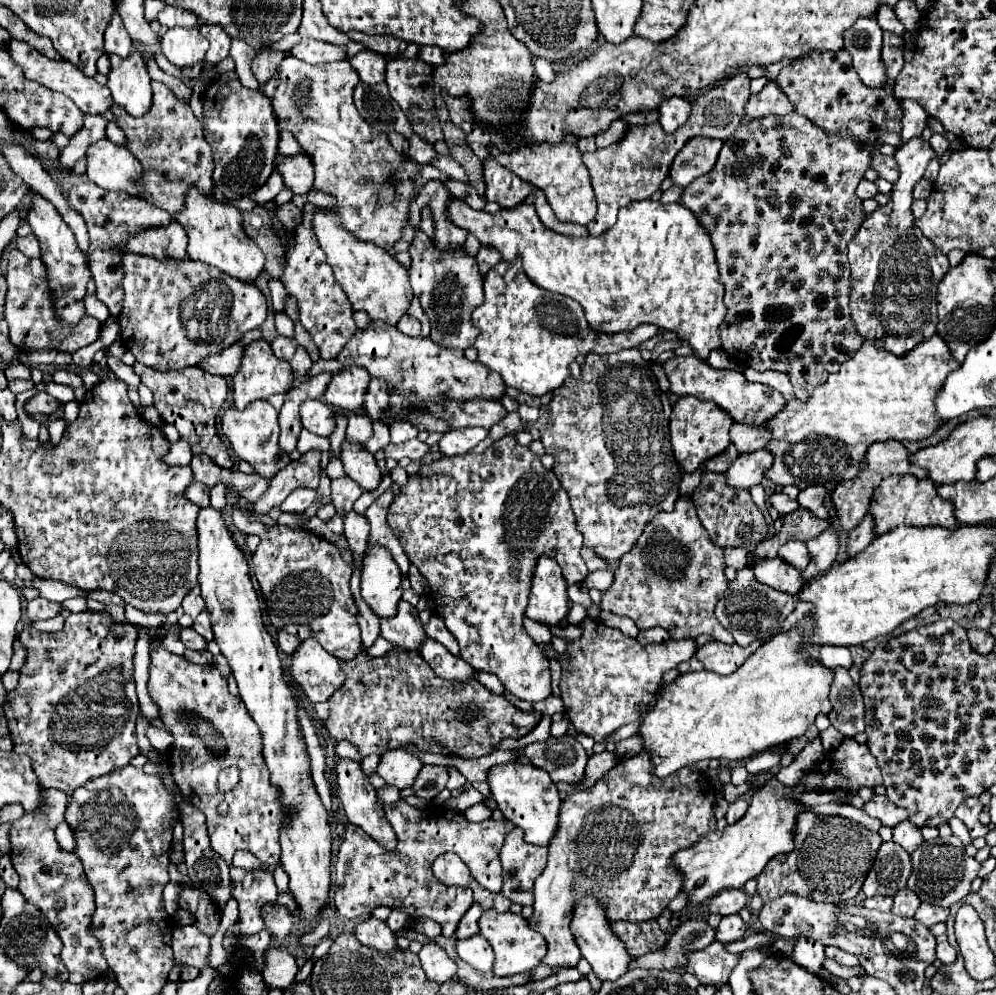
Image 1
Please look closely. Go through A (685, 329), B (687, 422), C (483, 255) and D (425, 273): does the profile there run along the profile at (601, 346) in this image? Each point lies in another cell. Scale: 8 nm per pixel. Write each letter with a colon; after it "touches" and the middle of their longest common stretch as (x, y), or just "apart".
A: touches (581, 309)
B: apart
C: touches (491, 268)
D: touches (473, 311)

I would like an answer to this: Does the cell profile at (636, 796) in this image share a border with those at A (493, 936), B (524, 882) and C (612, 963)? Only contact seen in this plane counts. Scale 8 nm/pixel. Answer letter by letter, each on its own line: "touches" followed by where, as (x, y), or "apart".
A: touches (543, 938)
B: touches (539, 877)
C: touches (571, 918)

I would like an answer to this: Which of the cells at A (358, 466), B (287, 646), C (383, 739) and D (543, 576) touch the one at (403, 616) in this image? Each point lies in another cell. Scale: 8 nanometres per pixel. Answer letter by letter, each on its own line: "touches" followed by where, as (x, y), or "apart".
A: apart
B: apart
C: touches (406, 649)
D: apart

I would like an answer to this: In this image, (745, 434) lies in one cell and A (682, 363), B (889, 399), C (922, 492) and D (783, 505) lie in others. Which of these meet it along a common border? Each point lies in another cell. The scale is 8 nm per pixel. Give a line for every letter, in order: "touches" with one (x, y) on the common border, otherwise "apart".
A: touches (748, 424)
B: touches (770, 436)
C: apart
D: apart

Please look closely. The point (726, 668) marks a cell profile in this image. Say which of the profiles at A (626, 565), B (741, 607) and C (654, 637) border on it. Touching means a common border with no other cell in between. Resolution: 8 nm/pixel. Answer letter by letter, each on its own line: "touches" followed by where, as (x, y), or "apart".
A: touches (724, 642)
B: touches (748, 644)
C: apart

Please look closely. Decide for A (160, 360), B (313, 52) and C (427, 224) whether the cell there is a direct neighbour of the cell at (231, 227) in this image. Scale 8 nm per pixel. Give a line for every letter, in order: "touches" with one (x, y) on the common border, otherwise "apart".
A: touches (221, 271)
B: apart
C: apart

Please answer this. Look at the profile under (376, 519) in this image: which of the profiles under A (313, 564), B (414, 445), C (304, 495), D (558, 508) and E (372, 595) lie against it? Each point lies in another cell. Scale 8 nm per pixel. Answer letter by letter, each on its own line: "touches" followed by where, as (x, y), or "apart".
A: apart
B: apart
C: apart
D: touches (397, 537)
E: touches (391, 556)

